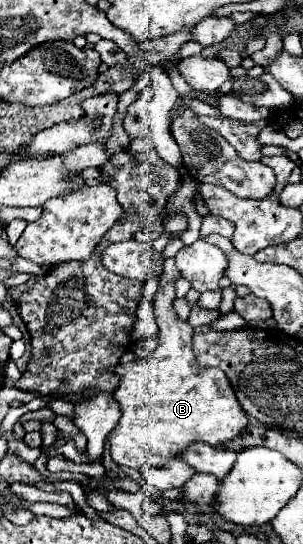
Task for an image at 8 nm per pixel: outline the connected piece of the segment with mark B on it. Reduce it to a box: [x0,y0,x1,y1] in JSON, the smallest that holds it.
[110,259,248,469]

